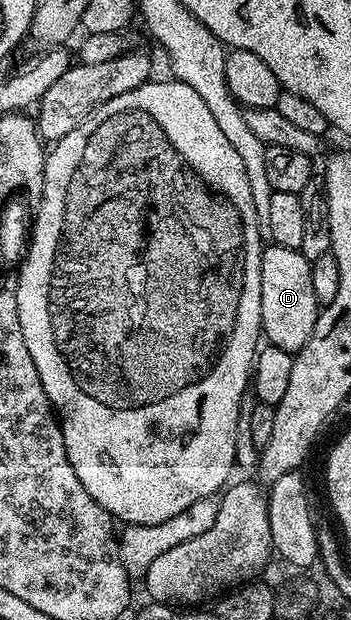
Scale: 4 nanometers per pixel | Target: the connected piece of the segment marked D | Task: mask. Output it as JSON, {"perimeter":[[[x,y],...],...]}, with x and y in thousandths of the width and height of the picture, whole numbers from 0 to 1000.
{"perimeter":[[[758,395],[746,400],[746,432],[741,434],[741,511],[746,513],[746,540],[755,552],[786,563],[846,569],[877,556],[889,531],[906,516],[912,492],[900,485],[900,471],[889,466],[886,419],[869,418],[849,402]]]}

